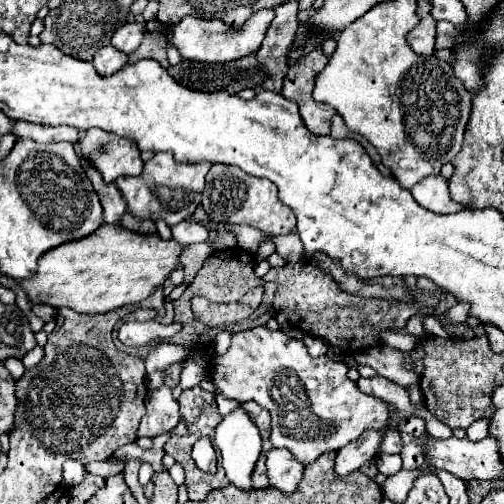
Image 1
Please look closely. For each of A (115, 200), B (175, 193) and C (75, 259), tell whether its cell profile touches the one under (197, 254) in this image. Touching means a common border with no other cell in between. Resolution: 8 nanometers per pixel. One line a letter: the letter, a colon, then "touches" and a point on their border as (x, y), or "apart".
A: apart
B: apart
C: touches (179, 255)

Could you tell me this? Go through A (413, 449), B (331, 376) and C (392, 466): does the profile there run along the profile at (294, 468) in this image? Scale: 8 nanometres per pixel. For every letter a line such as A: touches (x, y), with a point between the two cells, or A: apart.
A: apart
B: touches (290, 453)
C: apart

